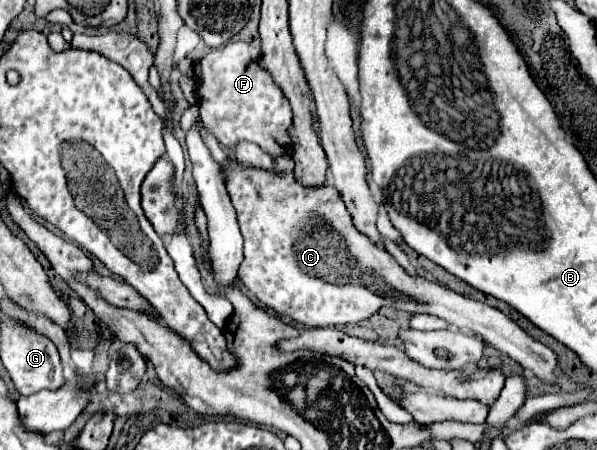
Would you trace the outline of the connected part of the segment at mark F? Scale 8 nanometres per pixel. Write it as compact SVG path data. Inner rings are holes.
M230 42L224 48L212 50L200 60L202 76L198 86L198 104L204 126L218 138L224 146L234 146L240 140L256 142L270 156L288 154L288 126L290 126L290 104L266 70L258 64L252 48L246 42ZM216 66L216 78L214 78ZM262 104L274 112L260 112Z

